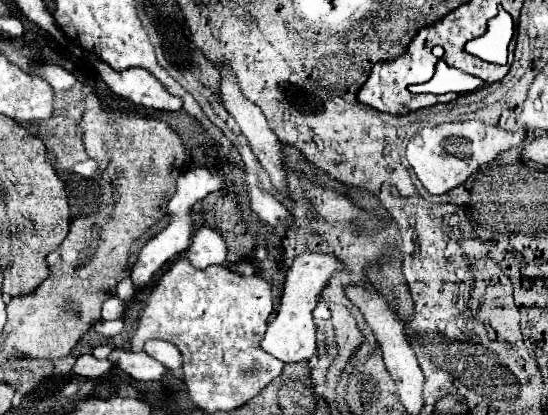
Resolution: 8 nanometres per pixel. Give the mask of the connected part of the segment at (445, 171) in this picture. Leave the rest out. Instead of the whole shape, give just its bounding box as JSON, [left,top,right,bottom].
[406,122,522,194]

